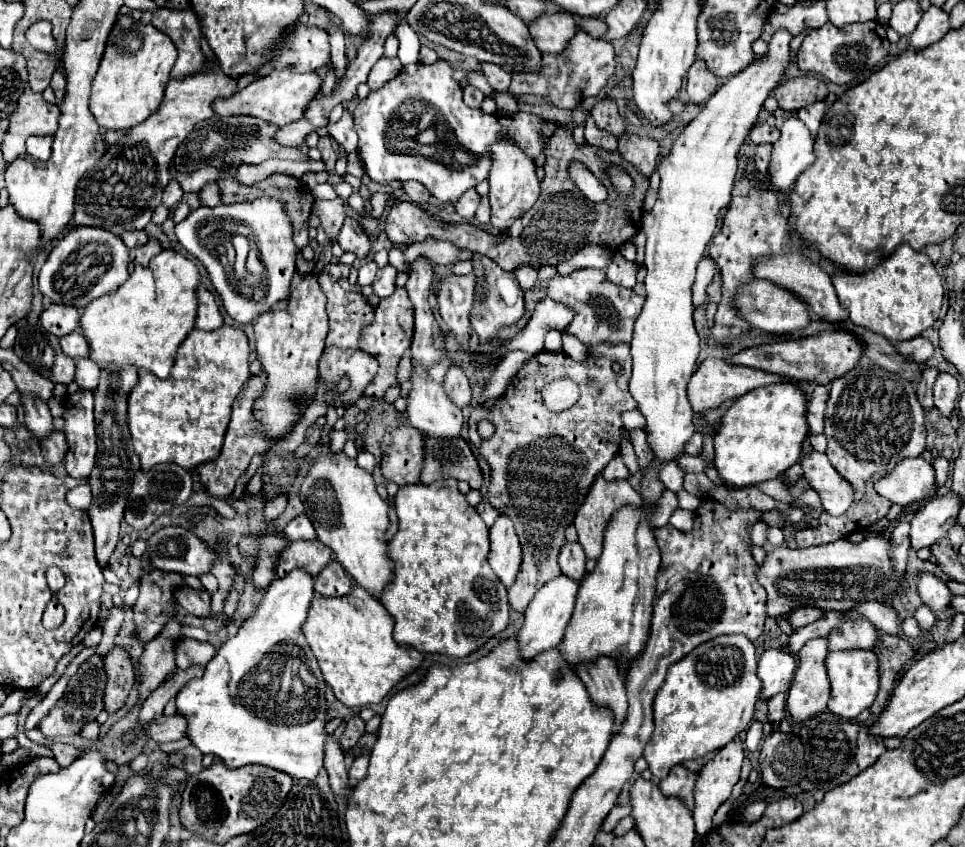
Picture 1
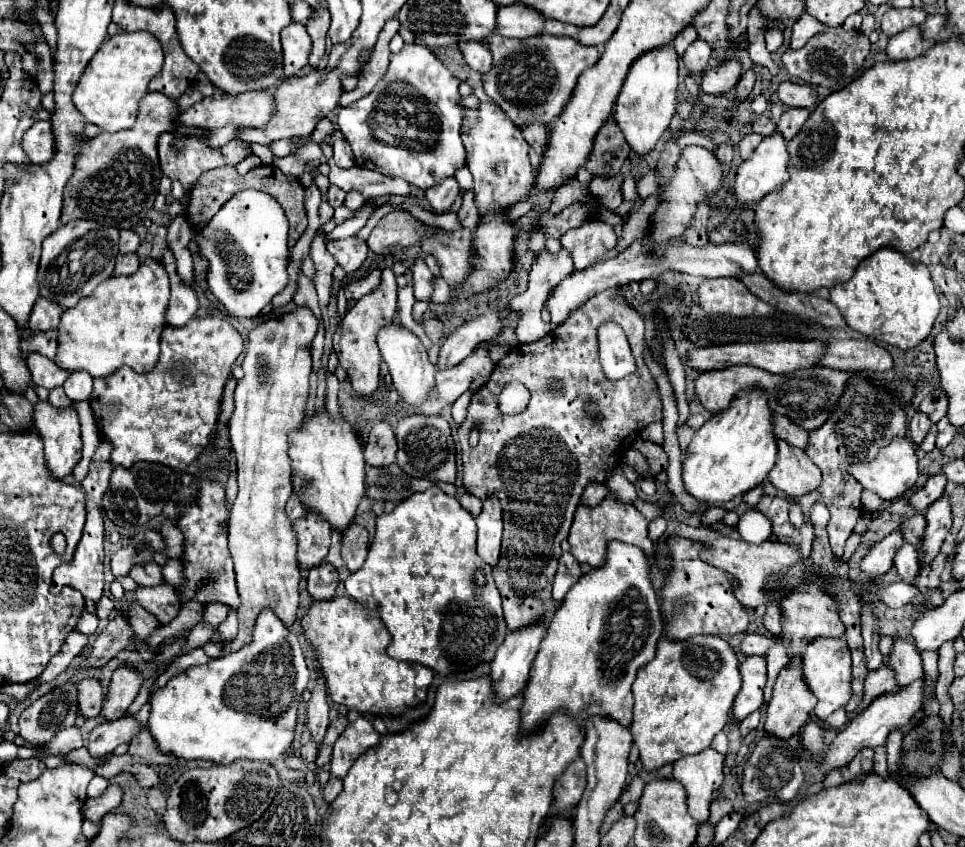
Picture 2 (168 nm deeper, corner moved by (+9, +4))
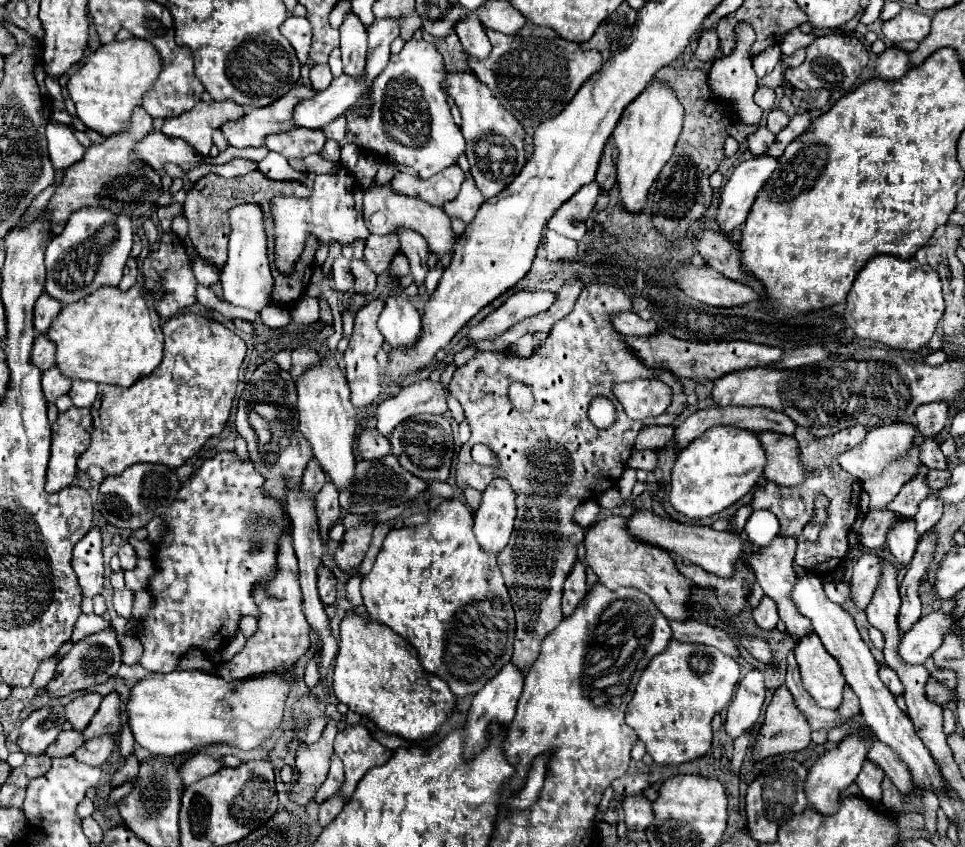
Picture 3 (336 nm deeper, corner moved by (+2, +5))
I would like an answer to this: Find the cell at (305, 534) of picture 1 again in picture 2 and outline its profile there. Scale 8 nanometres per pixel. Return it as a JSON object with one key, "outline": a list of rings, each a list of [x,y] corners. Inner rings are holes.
{"outline":[[[291,496],[289,502],[287,502],[287,508],[285,508],[285,514],[289,518],[289,522],[297,522],[299,518],[303,518],[307,514],[307,510],[303,508],[303,504],[299,502],[299,498]]]}

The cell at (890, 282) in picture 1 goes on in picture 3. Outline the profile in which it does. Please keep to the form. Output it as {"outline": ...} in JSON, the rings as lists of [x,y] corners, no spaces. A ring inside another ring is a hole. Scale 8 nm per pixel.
{"outline":[[[878,255],[866,263],[866,267],[858,273],[846,301],[844,319],[854,329],[854,333],[862,339],[870,339],[876,343],[884,343],[886,347],[906,349],[906,351],[920,351],[936,331],[936,323],[944,313],[944,299],[942,299],[942,283],[938,273],[930,265],[920,265],[914,257],[912,259],[898,259],[894,255]]]}

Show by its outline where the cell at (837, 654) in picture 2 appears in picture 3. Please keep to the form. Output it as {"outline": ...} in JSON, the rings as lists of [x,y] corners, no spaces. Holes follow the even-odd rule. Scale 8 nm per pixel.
{"outline":[[[810,633],[802,637],[796,643],[794,653],[800,667],[802,685],[816,705],[824,709],[838,709],[846,681],[834,657],[830,657],[830,653],[826,653],[826,649],[820,645],[818,635]]]}

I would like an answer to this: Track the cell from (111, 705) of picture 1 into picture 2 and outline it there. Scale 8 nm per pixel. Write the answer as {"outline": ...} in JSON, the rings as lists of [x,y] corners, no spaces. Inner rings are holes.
{"outline":[[[85,678],[77,684],[79,690],[79,712],[85,718],[99,716],[105,700],[105,690],[97,678]]]}

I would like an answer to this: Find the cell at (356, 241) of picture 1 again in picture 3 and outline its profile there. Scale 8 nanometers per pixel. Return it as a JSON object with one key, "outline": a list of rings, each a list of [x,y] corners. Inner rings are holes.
{"outline":[[[352,259],[352,275],[354,275],[354,293],[362,293],[368,295],[374,291],[376,287],[376,277],[374,273],[370,273],[370,267],[360,259]]]}

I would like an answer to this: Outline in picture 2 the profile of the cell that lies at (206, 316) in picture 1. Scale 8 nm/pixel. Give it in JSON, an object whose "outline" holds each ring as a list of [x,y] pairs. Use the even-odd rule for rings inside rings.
{"outline":[[[165,250],[163,254],[163,266],[169,272],[171,280],[171,300],[169,300],[169,310],[167,310],[167,324],[169,326],[185,326],[189,320],[195,318],[199,310],[199,300],[197,294],[191,286],[187,286],[179,274],[177,274],[177,264],[171,254],[171,250]]]}

